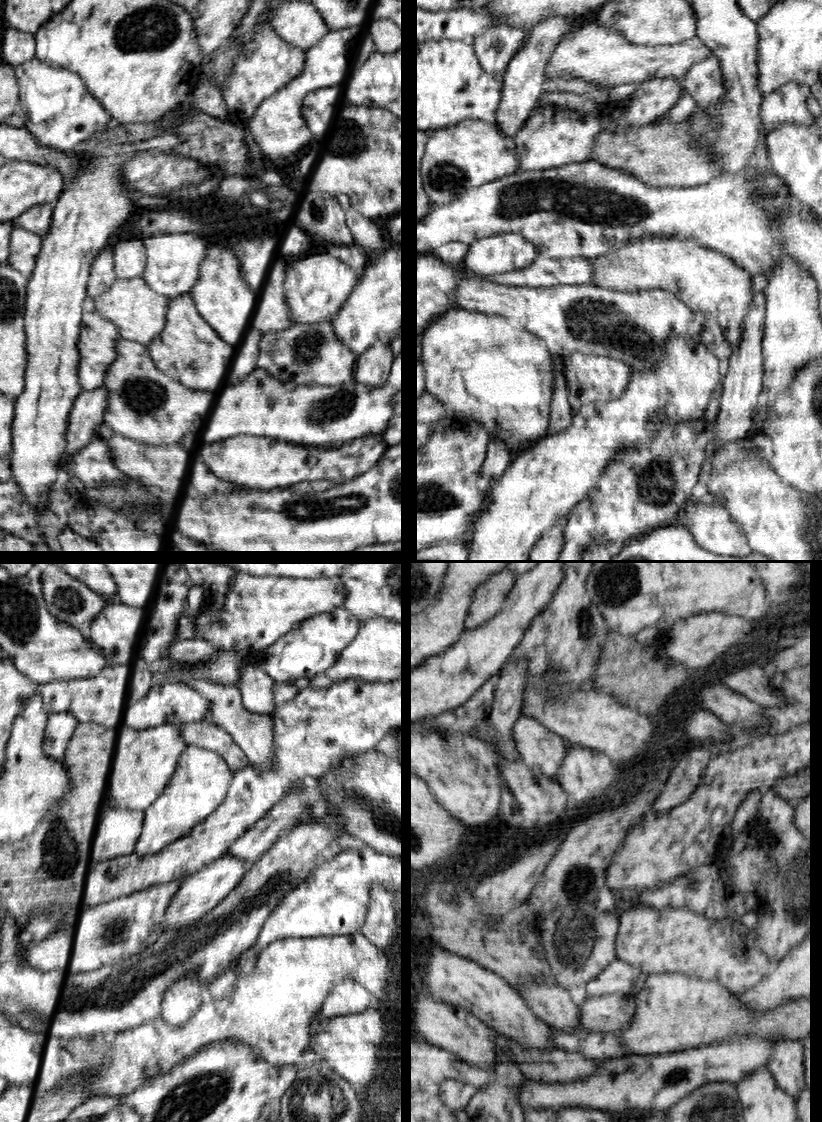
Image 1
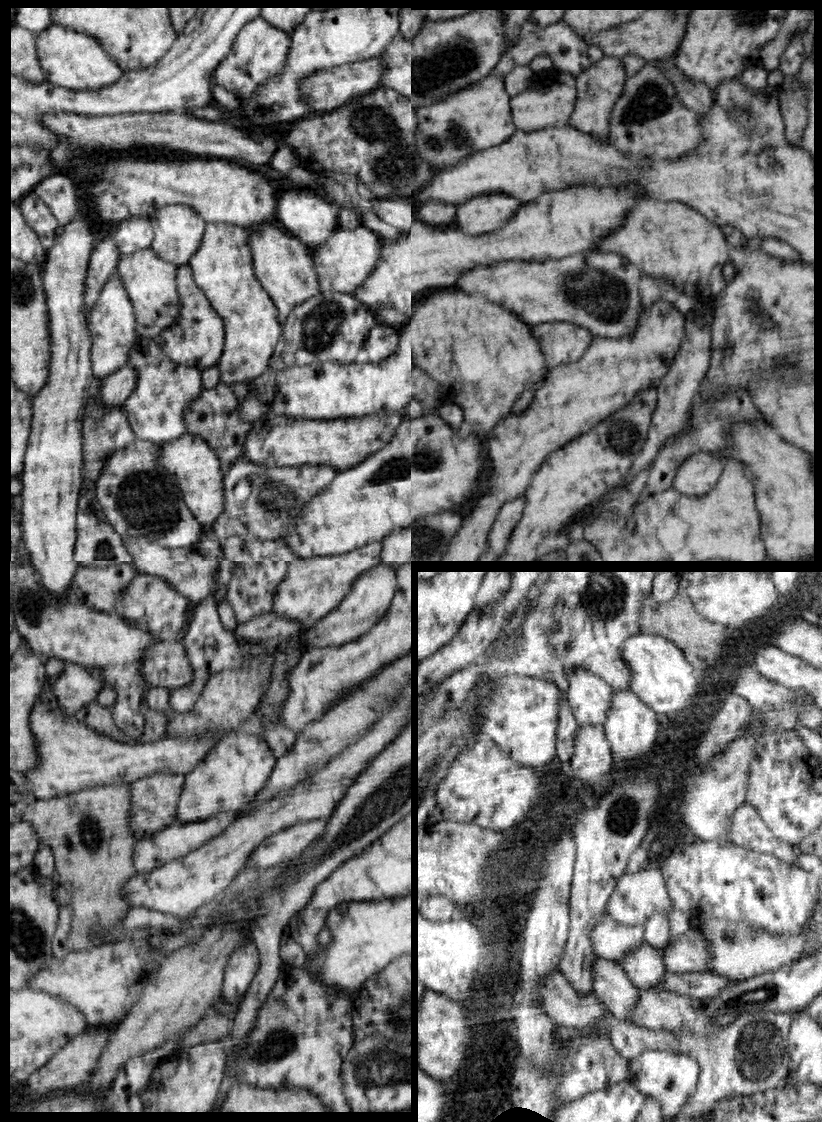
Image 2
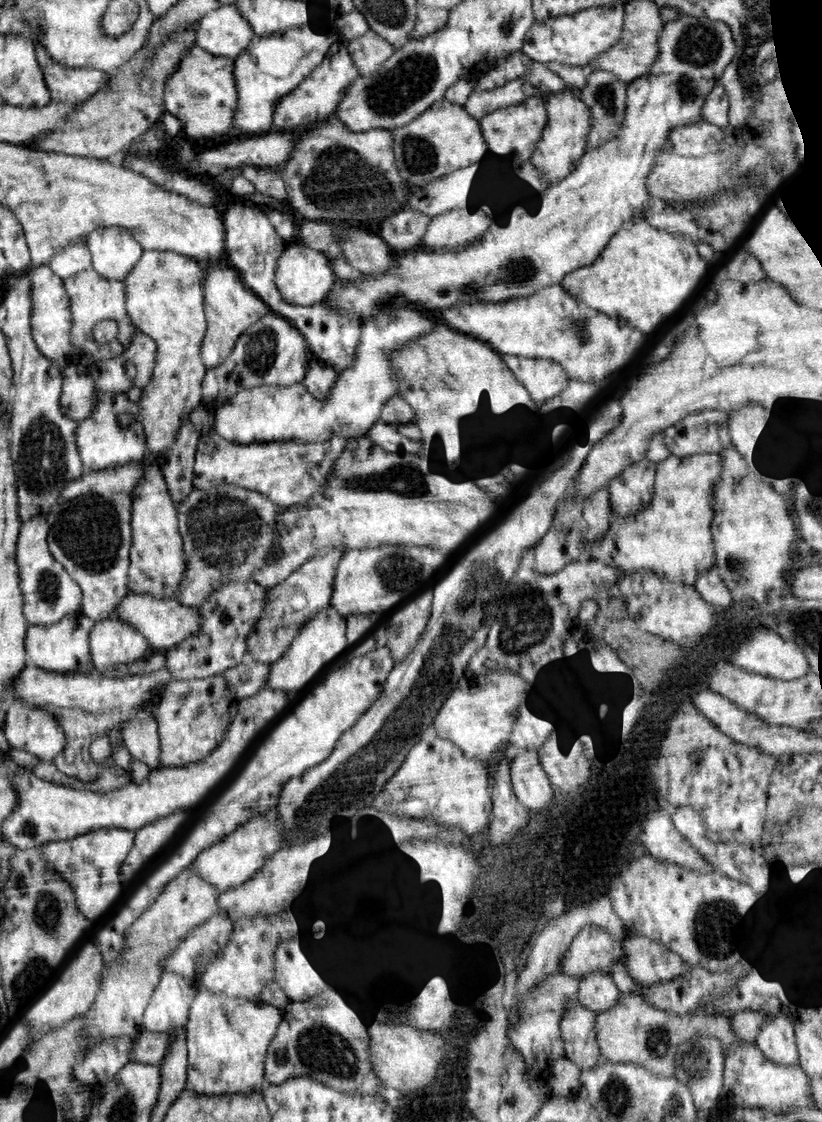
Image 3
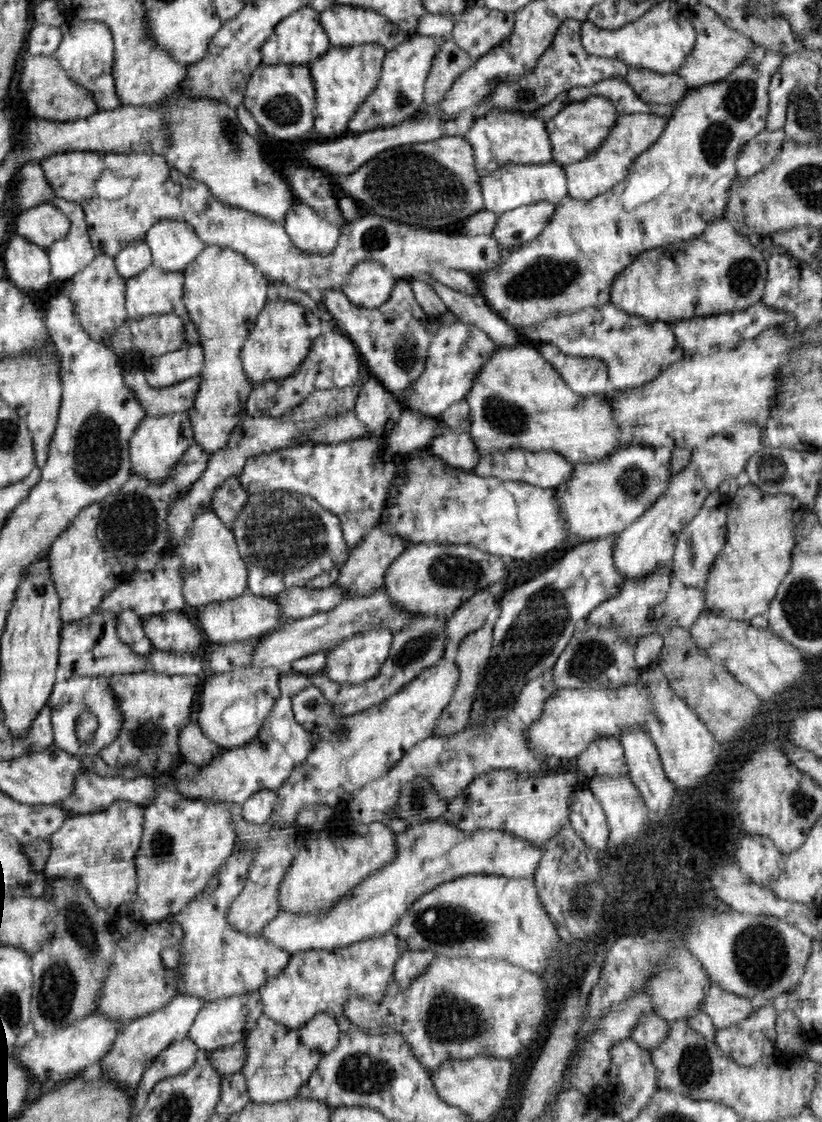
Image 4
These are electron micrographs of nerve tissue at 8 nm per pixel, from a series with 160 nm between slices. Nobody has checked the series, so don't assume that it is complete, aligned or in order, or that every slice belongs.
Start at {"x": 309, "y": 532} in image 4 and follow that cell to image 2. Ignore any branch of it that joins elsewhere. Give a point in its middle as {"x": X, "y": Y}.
{"x": 277, "y": 497}

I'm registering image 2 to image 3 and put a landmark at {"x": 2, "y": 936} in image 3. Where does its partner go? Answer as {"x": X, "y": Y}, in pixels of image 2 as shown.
{"x": 51, "y": 886}

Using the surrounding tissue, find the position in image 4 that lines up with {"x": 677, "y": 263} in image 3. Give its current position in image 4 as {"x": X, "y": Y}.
{"x": 722, "y": 267}

